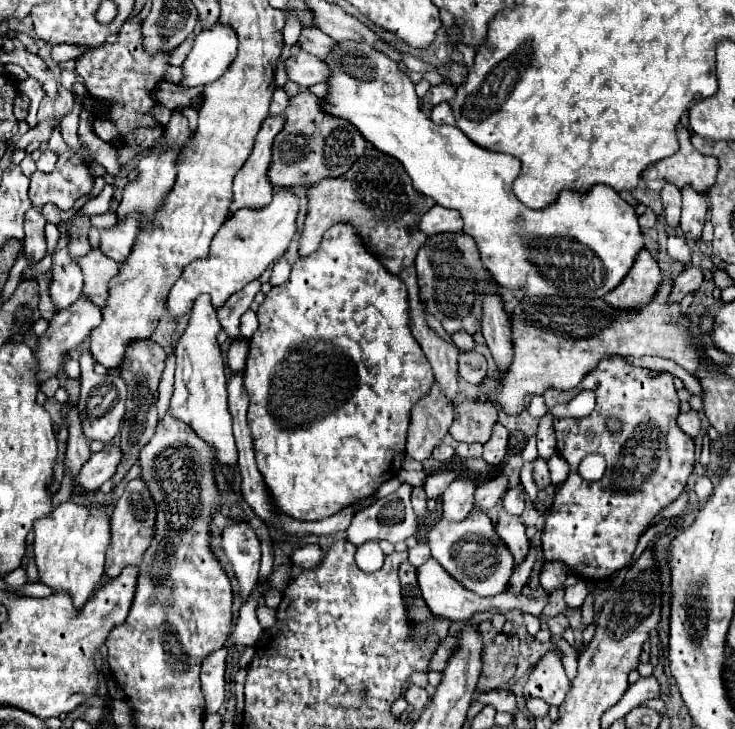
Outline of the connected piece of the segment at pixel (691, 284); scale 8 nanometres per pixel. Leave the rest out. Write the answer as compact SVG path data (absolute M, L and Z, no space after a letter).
M699 266L685 268L675 280L675 286L673 286L673 292L671 292L671 302L681 302L687 294L697 292L701 288L703 280L705 280L705 274Z

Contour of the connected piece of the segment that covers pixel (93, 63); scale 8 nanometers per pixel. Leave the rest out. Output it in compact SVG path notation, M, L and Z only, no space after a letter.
M141 12L137 16L129 16L123 26L119 28L117 32L117 40L113 44L105 42L101 44L99 48L87 48L79 58L75 58L75 74L79 74L85 82L85 88L87 92L93 96L95 102L101 104L101 108L97 110L99 116L103 116L105 120L113 122L119 130L119 134L129 134L133 130L139 130L139 128L147 128L147 130L153 130L153 128L161 128L165 132L165 126L161 126L151 110L155 108L155 98L153 98L153 92L155 88L165 80L165 70L171 66L169 64L169 58L171 58L171 52L155 52L155 54L149 54L145 48L143 48L143 32L141 32Z

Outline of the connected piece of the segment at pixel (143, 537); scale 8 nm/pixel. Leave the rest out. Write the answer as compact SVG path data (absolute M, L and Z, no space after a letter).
M135 478L127 484L123 496L115 504L113 516L111 516L111 546L107 550L107 560L105 560L105 574L107 576L117 576L125 566L137 566L141 562L143 552L149 548L149 542L155 536L155 504L145 488L145 484Z

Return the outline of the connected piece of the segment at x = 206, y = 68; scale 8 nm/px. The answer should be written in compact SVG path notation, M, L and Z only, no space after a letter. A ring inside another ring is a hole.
M215 22L207 30L201 30L195 38L193 50L183 62L183 86L205 86L221 78L227 66L237 54L237 34L231 26Z

